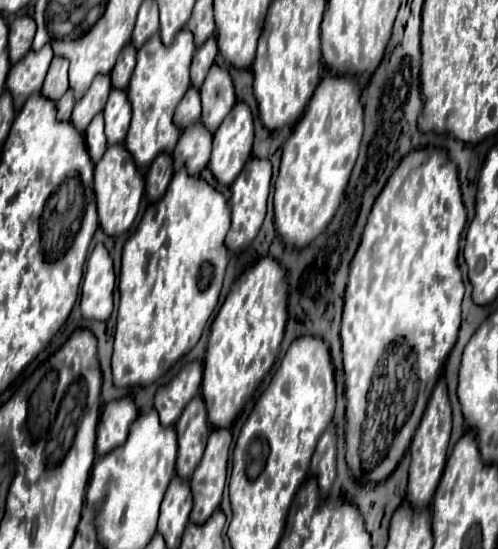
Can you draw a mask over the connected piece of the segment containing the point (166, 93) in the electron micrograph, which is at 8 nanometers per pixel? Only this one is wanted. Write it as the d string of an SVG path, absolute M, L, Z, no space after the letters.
M189 28L179 30L169 46L165 46L161 38L155 34L137 50L137 66L127 88L133 118L125 138L125 146L133 154L133 160L139 168L147 168L151 160L155 160L155 156L161 152L171 154L177 144L179 128L173 122L173 112L179 100L183 98L183 92L187 92L187 88L191 86L189 64L193 54L195 44Z

